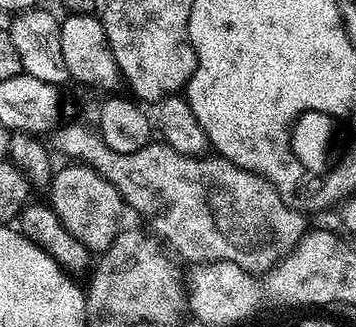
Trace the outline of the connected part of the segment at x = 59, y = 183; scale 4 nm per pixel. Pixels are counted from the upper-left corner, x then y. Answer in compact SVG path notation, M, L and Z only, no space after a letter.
M80 162L66 163L66 168L58 167L53 174L53 181L47 189L47 203L55 210L59 222L87 246L90 254L106 252L116 238L121 224L121 208L123 201L119 190L107 182L95 169Z

